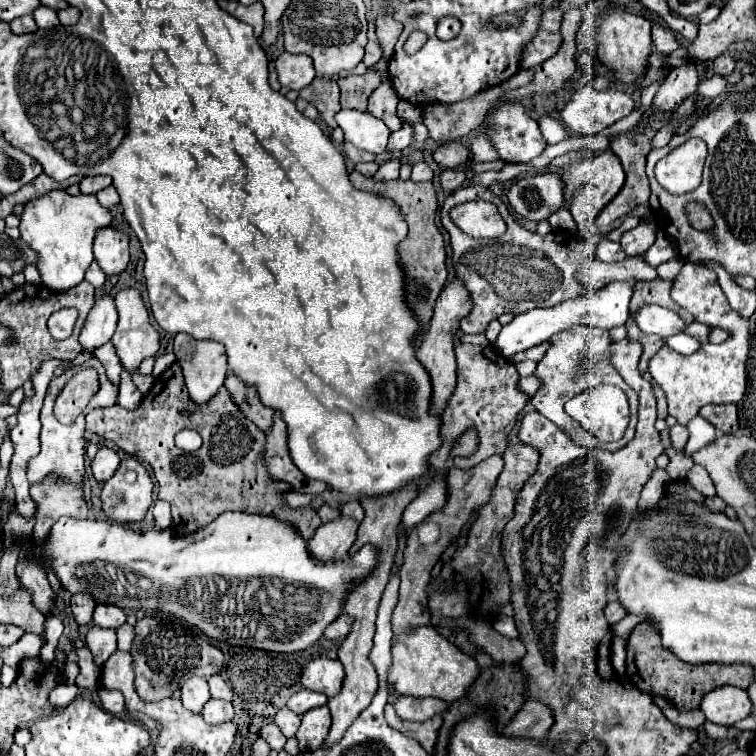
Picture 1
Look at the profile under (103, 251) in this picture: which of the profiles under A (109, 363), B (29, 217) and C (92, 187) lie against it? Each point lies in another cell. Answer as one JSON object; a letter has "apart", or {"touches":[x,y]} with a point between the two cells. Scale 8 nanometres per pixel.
{"A":"apart","B":{"touches":[93,240]},"C":"apart"}

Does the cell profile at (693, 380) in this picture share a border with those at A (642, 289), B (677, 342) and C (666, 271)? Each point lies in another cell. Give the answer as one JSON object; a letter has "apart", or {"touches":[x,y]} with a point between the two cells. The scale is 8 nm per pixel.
{"A":{"touches":[679,304]},"B":{"touches":[678,351]},"C":{"touches":[680,271]}}

